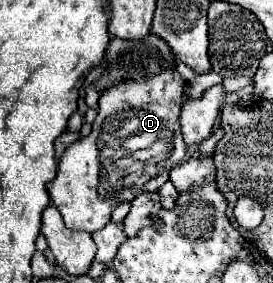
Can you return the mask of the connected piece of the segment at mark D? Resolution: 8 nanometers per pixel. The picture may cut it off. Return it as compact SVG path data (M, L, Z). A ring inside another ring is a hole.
M164 69L148 79L126 79L102 91L102 97L124 97L126 105L118 99L102 99L92 133L66 147L56 177L46 183L50 201L62 213L64 225L76 231L100 231L116 205L132 201L142 191L158 191L168 181L168 171L186 157L178 123L186 99L184 89L186 81L174 69ZM94 131L100 131L100 147L96 147Z

